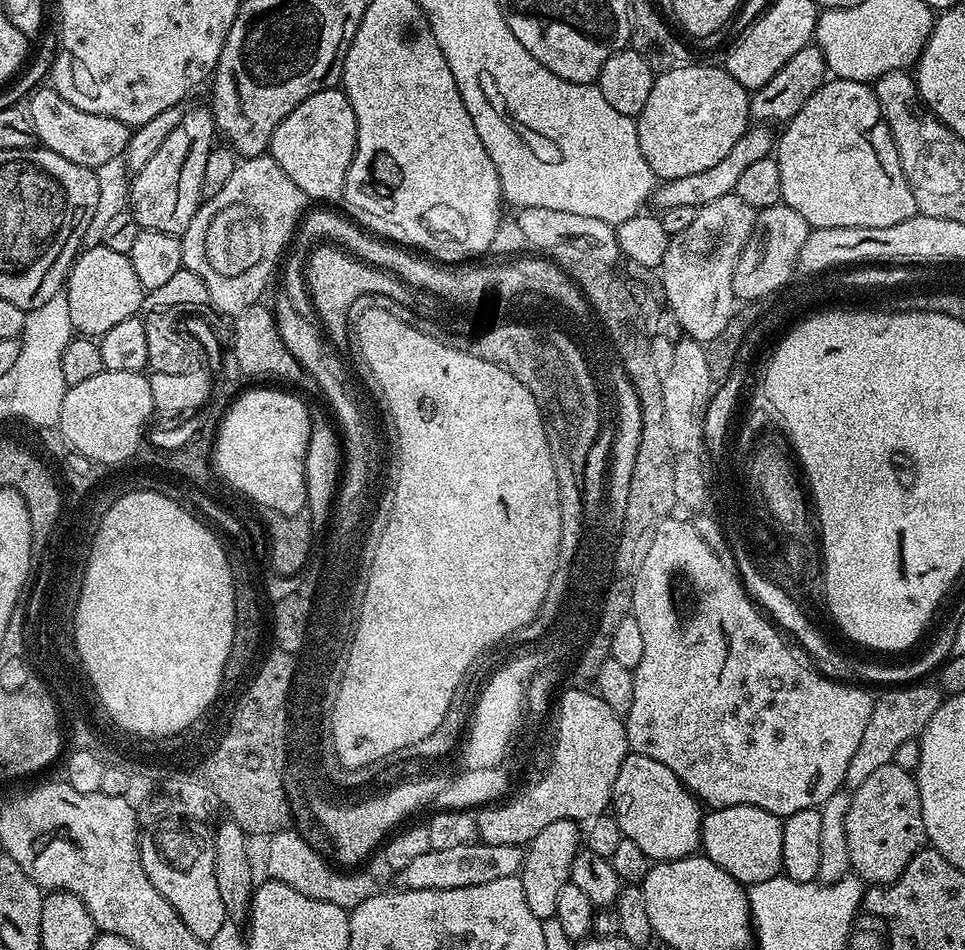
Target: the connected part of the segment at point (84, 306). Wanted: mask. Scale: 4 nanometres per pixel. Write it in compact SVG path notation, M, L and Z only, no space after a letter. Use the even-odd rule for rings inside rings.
M103 246L84 248L72 261L66 281L66 293L73 329L79 335L89 338L104 336L106 330L118 326L118 322L126 322L126 318L137 315L146 295L128 257L117 254L114 250L106 250Z

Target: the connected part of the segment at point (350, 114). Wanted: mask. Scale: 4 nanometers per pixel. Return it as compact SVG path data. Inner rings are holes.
M339 87L307 96L274 130L270 154L290 174L290 182L316 200L340 200L350 162L356 153L356 119L348 96Z

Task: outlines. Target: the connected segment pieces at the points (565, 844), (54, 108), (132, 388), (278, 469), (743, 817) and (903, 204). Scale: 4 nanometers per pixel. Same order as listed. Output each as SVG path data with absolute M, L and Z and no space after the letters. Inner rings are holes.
M563 820L546 826L538 837L534 838L525 849L523 866L519 872L522 890L525 891L526 903L539 920L548 920L558 910L558 890L569 883L570 866L582 847L582 828L575 820Z
M41 86L31 93L26 111L32 119L35 139L54 154L62 154L62 158L78 162L78 166L94 170L106 162L123 157L130 135L129 125L102 114L78 110L78 106L70 106L70 102L66 102L66 98L62 98L62 94L58 94L51 86Z
M103 371L67 389L58 419L77 448L100 460L115 460L128 456L132 448L141 451L144 427L153 416L150 382L144 372Z
M256 388L253 392L237 395L230 407L219 423L219 432L224 436L222 450L220 451L220 461L224 464L224 473L234 482L234 486L242 487L243 490L254 495L257 499L263 499L267 505L280 504L280 510L292 508L294 496L304 496L304 480L296 480L296 464L304 464L304 440L310 437L312 416L308 408L296 396L291 396L288 392L275 392L272 388Z
M758 806L713 808L700 822L700 848L714 866L726 870L739 884L751 886L781 875L784 821Z
M825 79L823 86L806 98L806 106L802 106L802 110L798 110L798 114L783 125L781 132L784 133L778 136L774 144L780 199L806 218L809 229L898 226L898 222L906 222L917 215L914 194L910 194L906 174L902 174L902 162L898 162L892 132L881 117L875 91L868 84Z

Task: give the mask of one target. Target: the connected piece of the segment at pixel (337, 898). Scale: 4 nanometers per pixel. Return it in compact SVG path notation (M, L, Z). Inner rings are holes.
M289 830L267 837L268 849L264 852L264 860L268 863L267 875L278 882L286 882L286 886L294 886L298 894L306 894L306 898L318 898L322 902L334 902L334 906L342 906L349 910L366 902L366 898L376 895L378 885L372 876L364 872L339 870L335 872L327 863L325 857L320 856L294 830Z

